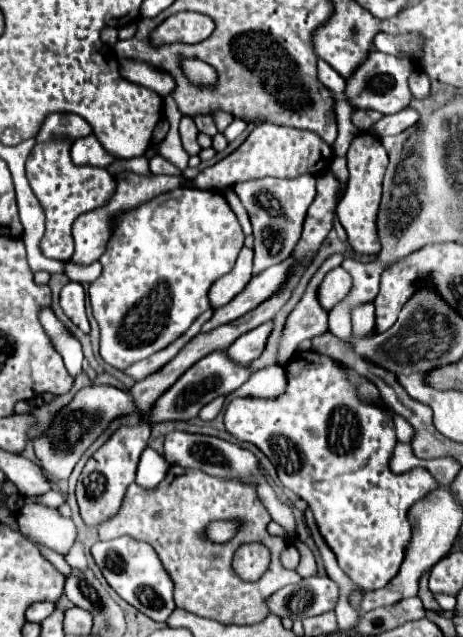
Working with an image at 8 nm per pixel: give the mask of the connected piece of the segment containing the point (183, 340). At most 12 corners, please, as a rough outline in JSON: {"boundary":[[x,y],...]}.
{"boundary":[[208,309],[196,323],[160,353],[150,355],[124,373],[134,381],[162,369],[178,351],[200,333],[200,327],[212,317]]}

